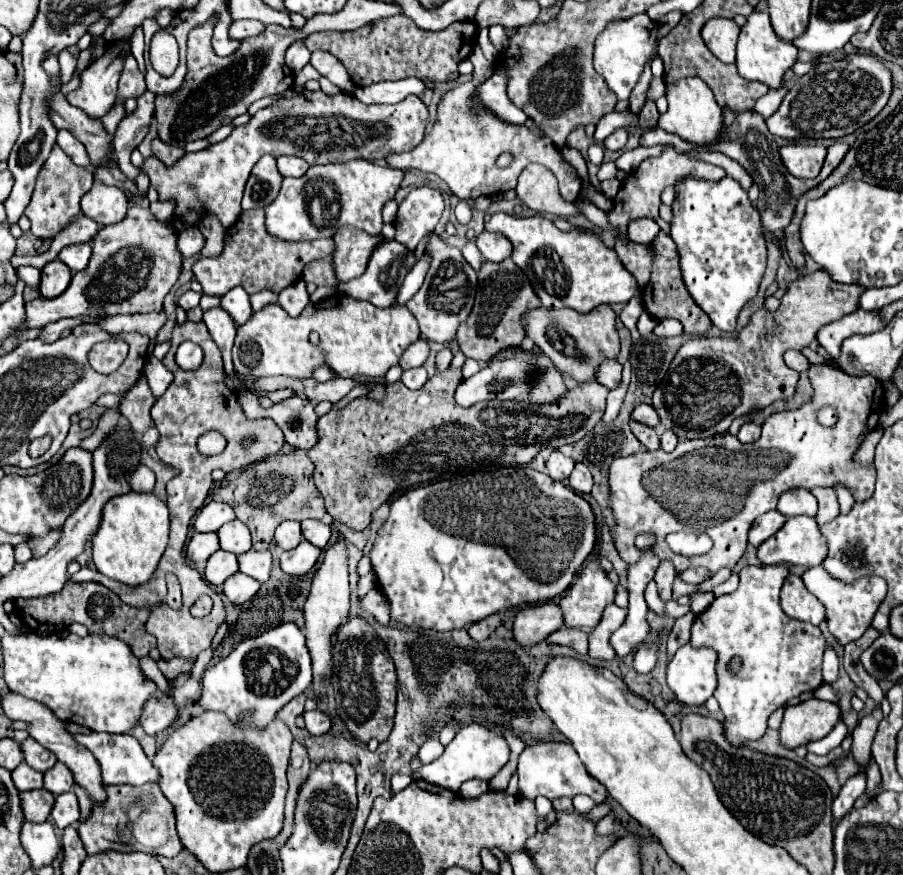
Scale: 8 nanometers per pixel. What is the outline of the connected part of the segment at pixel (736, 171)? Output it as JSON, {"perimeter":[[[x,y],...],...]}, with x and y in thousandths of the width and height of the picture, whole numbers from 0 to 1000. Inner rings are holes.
{"perimeter":[[[762,174],[762,176],[764,176],[766,181],[782,183],[782,185],[788,185],[788,187],[802,192],[804,199],[808,199],[815,208],[819,208],[819,213],[822,213],[824,217],[828,217],[828,215],[833,213],[833,203],[828,201],[828,197],[826,197],[819,187],[815,187],[811,181],[806,181],[806,178],[797,176],[797,174]]]}

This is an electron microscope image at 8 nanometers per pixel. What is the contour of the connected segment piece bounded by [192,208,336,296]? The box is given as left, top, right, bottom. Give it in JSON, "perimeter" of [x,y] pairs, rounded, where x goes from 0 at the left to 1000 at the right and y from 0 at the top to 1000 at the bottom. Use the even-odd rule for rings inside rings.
{"perimeter":[[[279,238],[270,240],[264,254],[252,261],[248,272],[248,286],[239,295],[219,295],[213,304],[215,320],[221,322],[226,336],[233,338],[248,338],[259,327],[268,327],[275,336],[283,336],[292,329],[301,334],[310,334],[317,327],[326,325],[334,315],[334,306],[346,297],[368,295],[370,274],[348,274],[348,277],[328,277],[317,279],[310,274],[301,274],[297,265],[292,265],[292,240]]]}

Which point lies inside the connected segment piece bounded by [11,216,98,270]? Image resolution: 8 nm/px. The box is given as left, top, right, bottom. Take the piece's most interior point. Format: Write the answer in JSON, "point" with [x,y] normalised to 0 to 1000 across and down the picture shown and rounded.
{"point":[91,262]}

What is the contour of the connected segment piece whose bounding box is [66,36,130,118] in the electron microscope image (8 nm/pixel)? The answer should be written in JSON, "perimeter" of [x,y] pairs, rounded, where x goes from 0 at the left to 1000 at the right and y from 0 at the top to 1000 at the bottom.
{"perimeter":[[[144,41],[126,48],[124,55],[111,69],[104,69],[89,85],[91,89],[89,101],[78,105],[73,114],[80,121],[93,126],[97,133],[113,135],[128,117],[131,91],[142,59],[144,59]]]}

